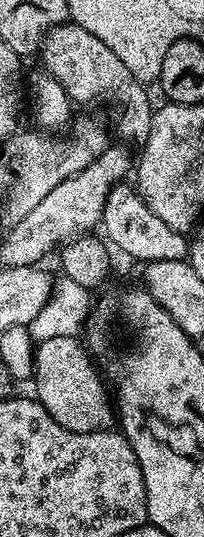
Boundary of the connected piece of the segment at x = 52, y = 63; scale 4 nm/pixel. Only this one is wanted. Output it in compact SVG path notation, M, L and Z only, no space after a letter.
M66 21L62 25L55 25L44 37L39 59L43 63L44 72L60 83L74 104L105 99L119 105L122 109L115 119L115 127L122 136L120 138L137 145L146 144L152 127L153 104L138 76L129 71L125 63L101 39L75 22Z

